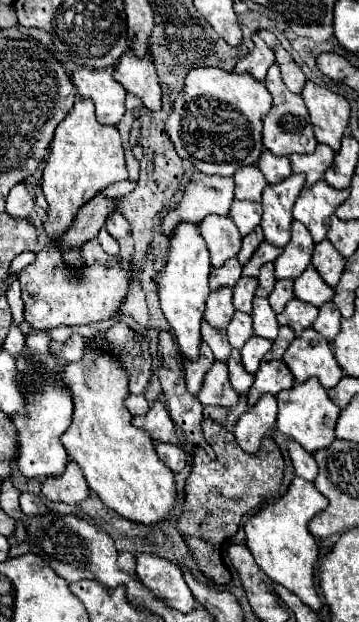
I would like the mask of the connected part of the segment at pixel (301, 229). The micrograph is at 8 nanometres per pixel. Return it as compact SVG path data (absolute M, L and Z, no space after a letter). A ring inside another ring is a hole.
M293 220L291 240L283 248L281 256L277 256L275 260L275 276L277 278L299 278L311 262L313 248L315 248L315 242L311 240L309 230L301 222Z

